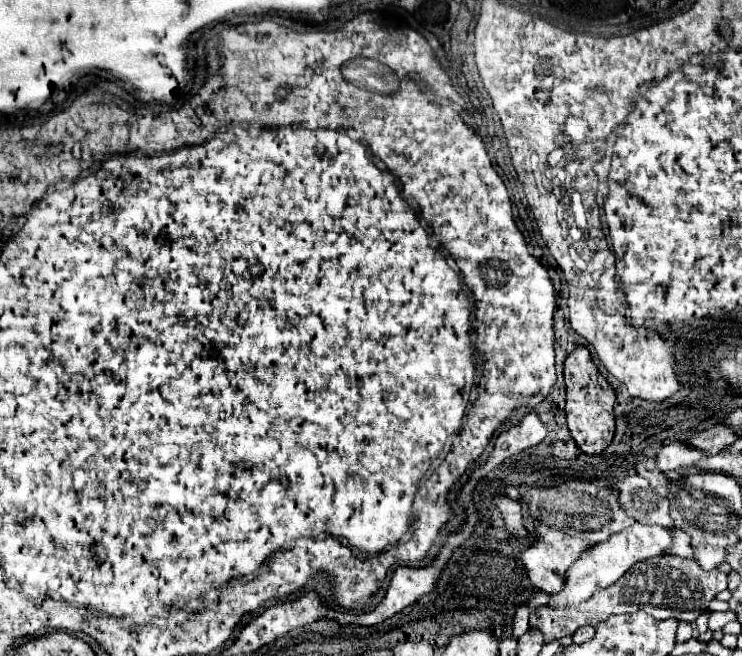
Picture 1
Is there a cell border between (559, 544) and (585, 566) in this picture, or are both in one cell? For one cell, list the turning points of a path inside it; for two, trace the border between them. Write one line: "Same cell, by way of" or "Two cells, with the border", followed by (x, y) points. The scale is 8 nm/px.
Two cells, with the border (549, 594), (556, 594), (562, 590), (566, 571), (593, 544)

